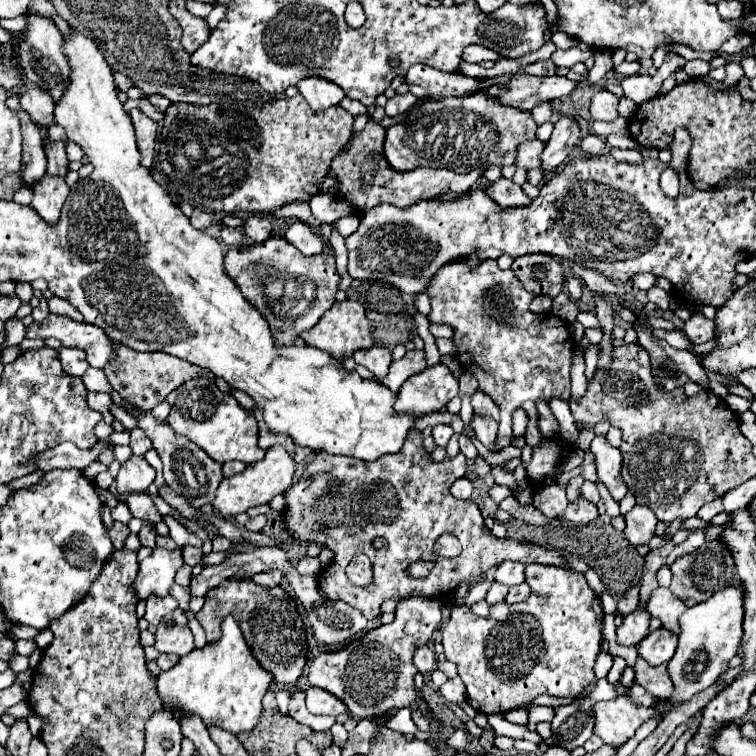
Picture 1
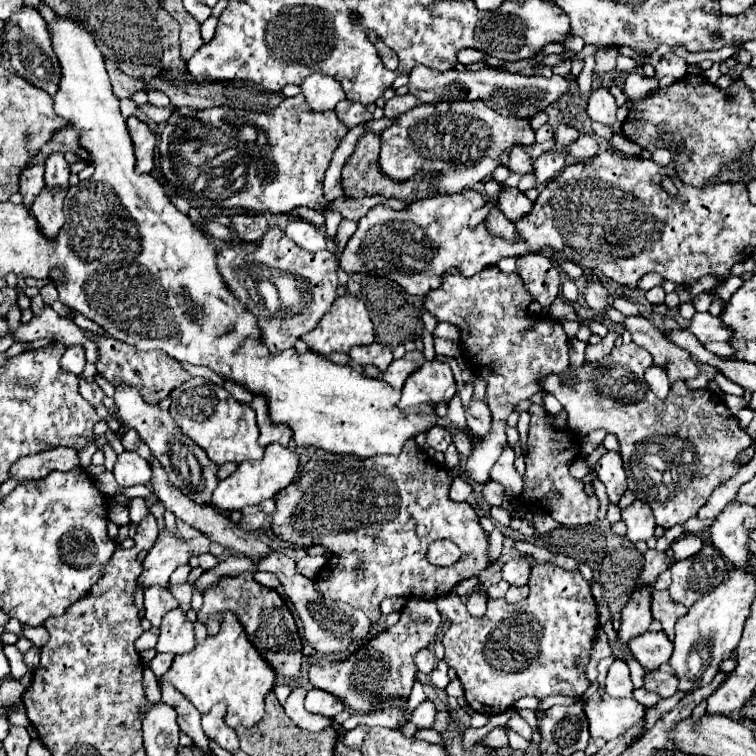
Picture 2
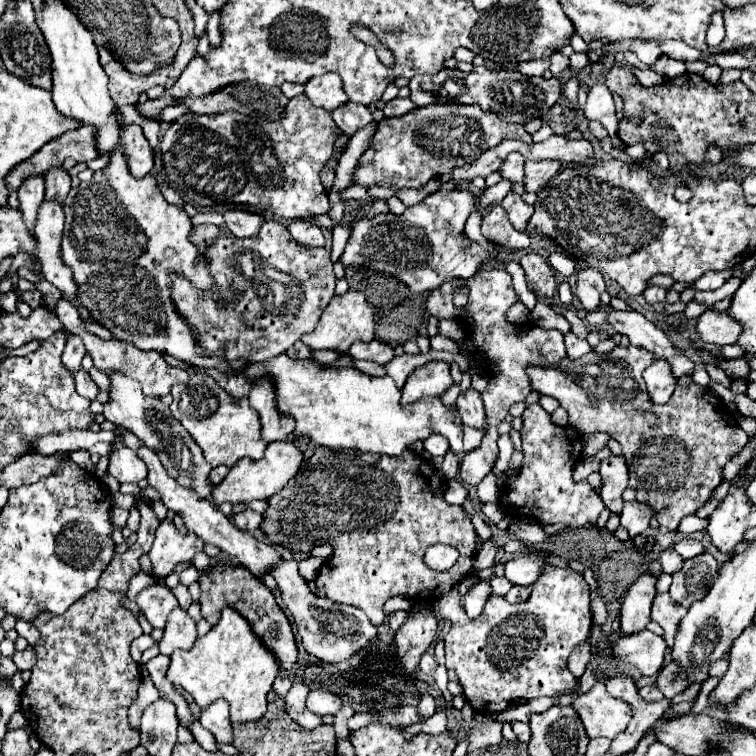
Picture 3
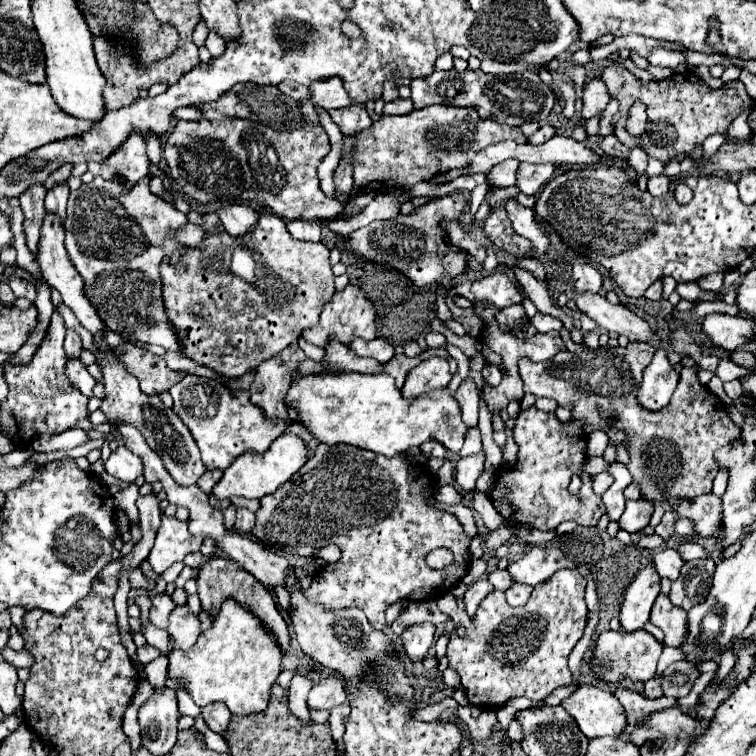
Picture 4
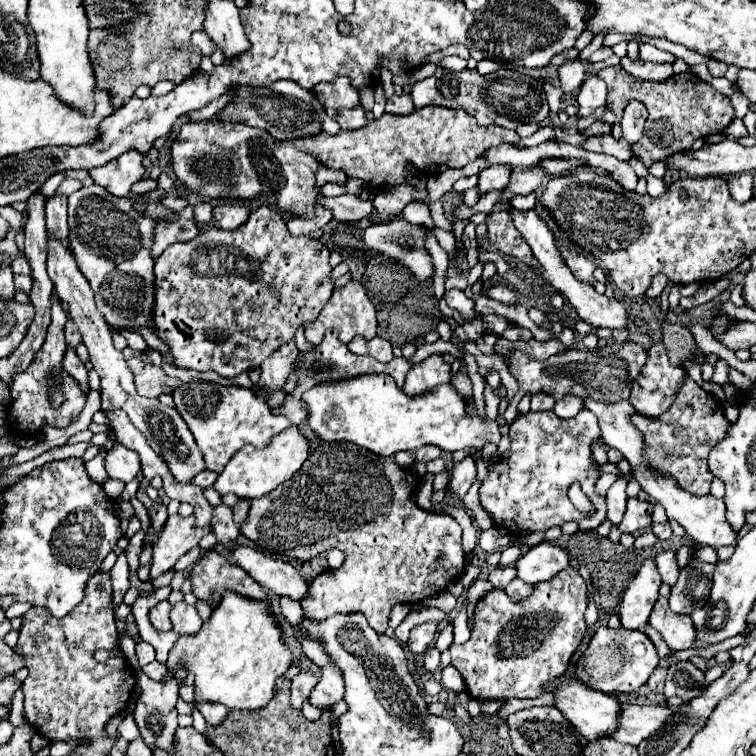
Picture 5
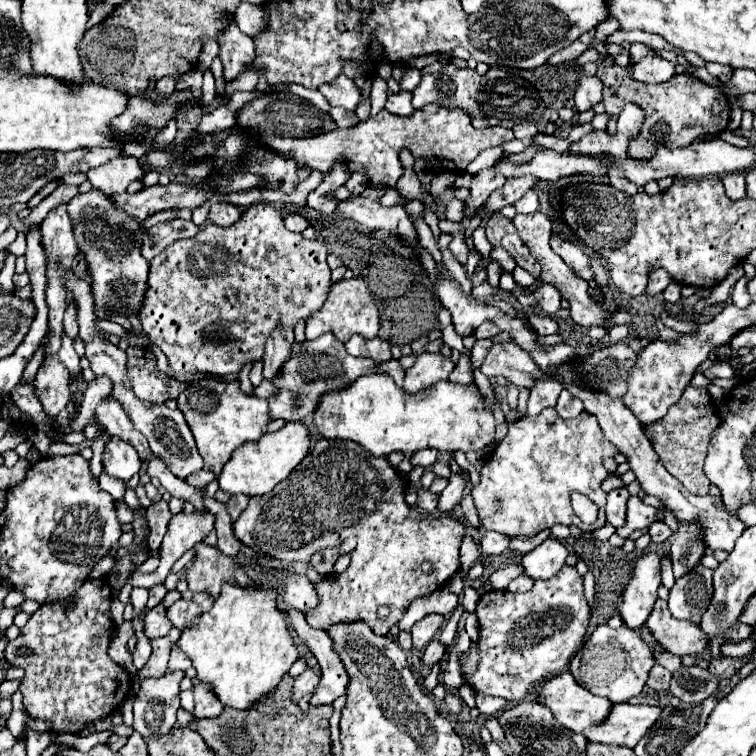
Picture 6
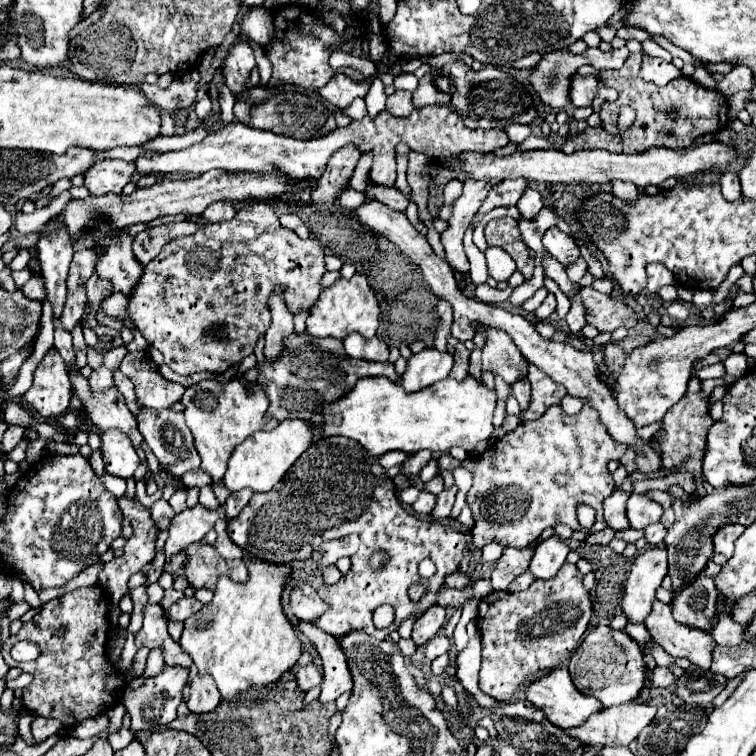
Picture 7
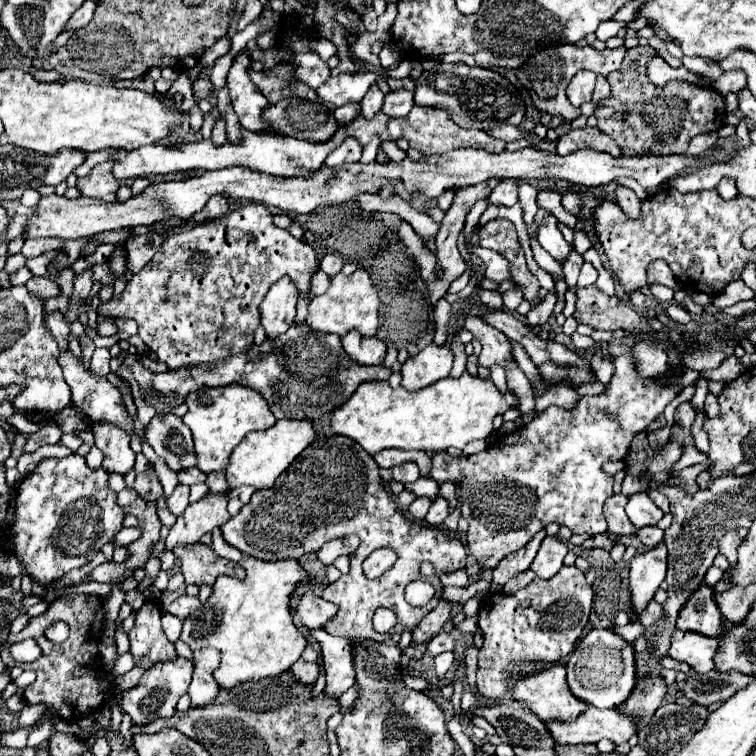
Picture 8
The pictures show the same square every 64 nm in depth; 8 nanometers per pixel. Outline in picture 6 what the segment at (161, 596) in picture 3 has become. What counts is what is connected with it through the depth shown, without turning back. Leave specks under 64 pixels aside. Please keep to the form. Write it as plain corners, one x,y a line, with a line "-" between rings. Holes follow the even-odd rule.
158,604
154,606
146,618
144,618
144,634
148,638
158,638
158,636
166,636
172,628
172,622
166,616
166,606

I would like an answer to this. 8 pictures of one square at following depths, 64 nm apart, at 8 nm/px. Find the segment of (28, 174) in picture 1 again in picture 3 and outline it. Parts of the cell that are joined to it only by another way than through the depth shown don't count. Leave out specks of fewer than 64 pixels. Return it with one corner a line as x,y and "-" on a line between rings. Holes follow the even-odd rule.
28,176
28,180
24,180
24,184
18,188
18,200
20,200
20,210
24,212
24,222
28,230
34,232
36,212
44,200
44,178

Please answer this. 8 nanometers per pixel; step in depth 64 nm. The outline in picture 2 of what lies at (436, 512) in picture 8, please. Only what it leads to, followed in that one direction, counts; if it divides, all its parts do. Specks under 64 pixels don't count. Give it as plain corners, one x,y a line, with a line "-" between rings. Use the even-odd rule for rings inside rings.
498,266
482,268
476,276
462,276
460,270
448,270
442,276
442,282
436,290
426,294
426,308
438,322
452,322
460,330
462,356
470,370
486,380
486,400
492,412
492,432
472,450
472,456
466,460
464,472
474,482
488,482
490,468
500,458
508,438
506,438
506,420
516,404
524,398
534,396
536,392
544,394
540,380
544,376
556,374
560,380
566,380
568,372
568,350
570,340
560,322
544,318
532,318
526,306
532,302
532,296
524,288
522,280
516,274
504,274

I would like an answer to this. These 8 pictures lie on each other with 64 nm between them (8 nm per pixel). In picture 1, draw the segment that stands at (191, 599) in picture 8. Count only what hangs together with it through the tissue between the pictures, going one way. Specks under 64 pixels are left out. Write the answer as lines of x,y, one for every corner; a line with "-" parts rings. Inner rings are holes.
176,608
176,612
170,612
164,616
156,628
156,650
166,654
178,654
184,656
194,650
194,636
188,628
186,614

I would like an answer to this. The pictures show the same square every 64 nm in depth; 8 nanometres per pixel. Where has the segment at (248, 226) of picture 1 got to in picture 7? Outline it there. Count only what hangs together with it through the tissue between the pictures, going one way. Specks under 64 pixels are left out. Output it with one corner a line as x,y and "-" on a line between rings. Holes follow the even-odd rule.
216,202
216,204
210,204
210,206
204,210
202,222
228,222
228,220
232,220
232,216
236,216
234,204

